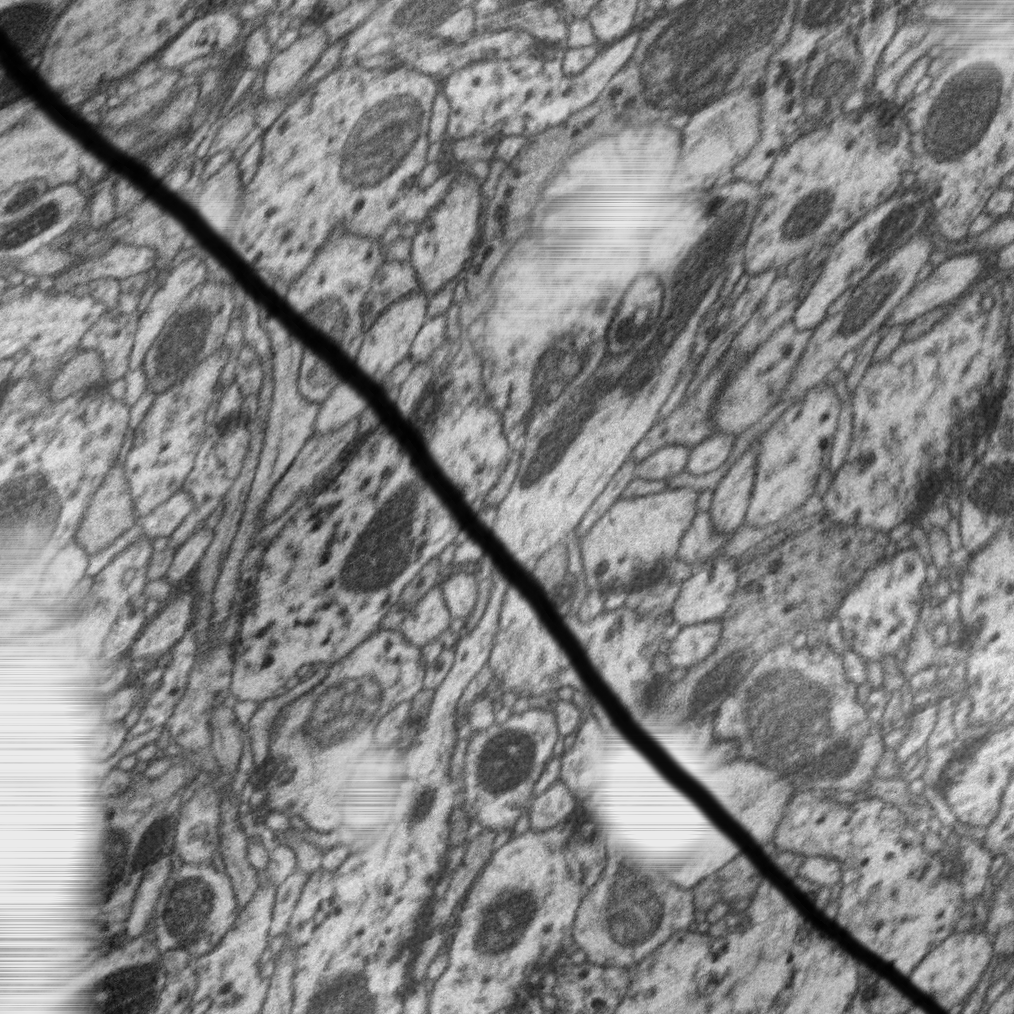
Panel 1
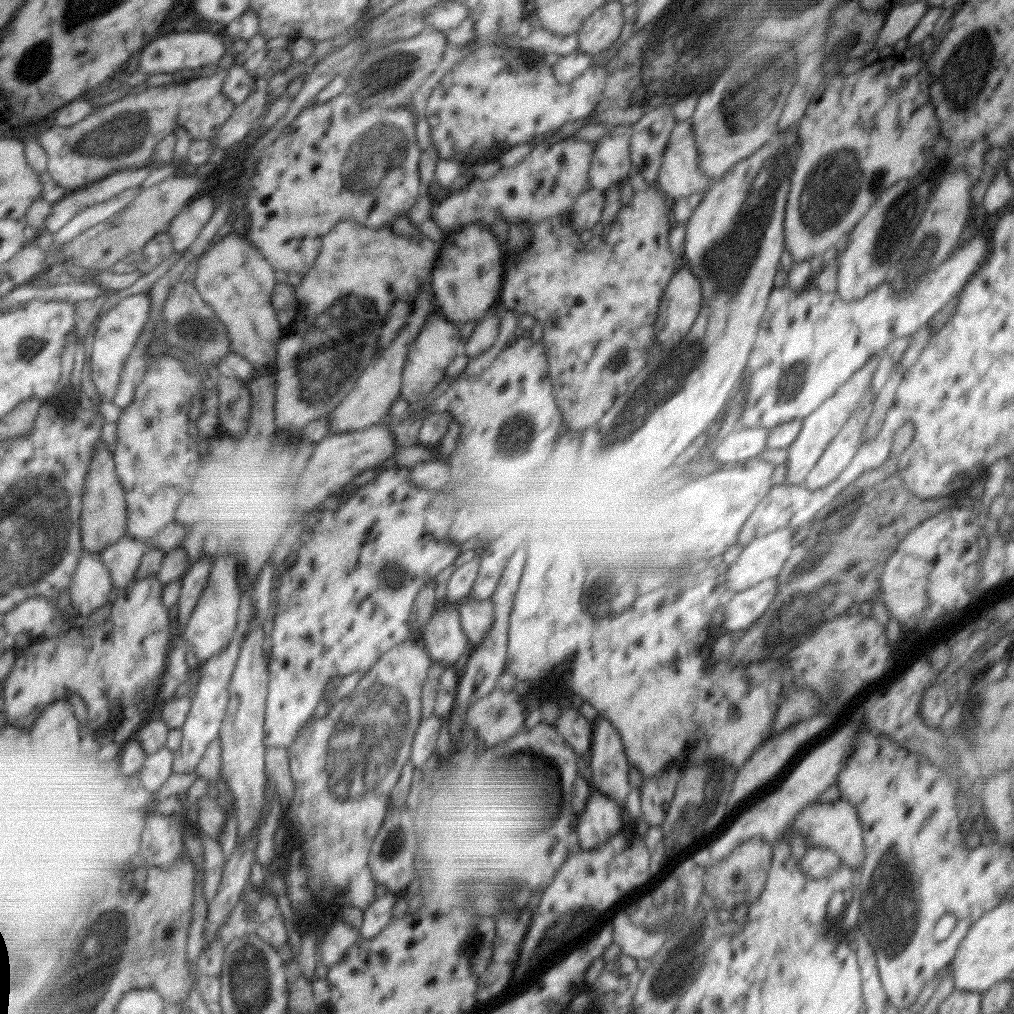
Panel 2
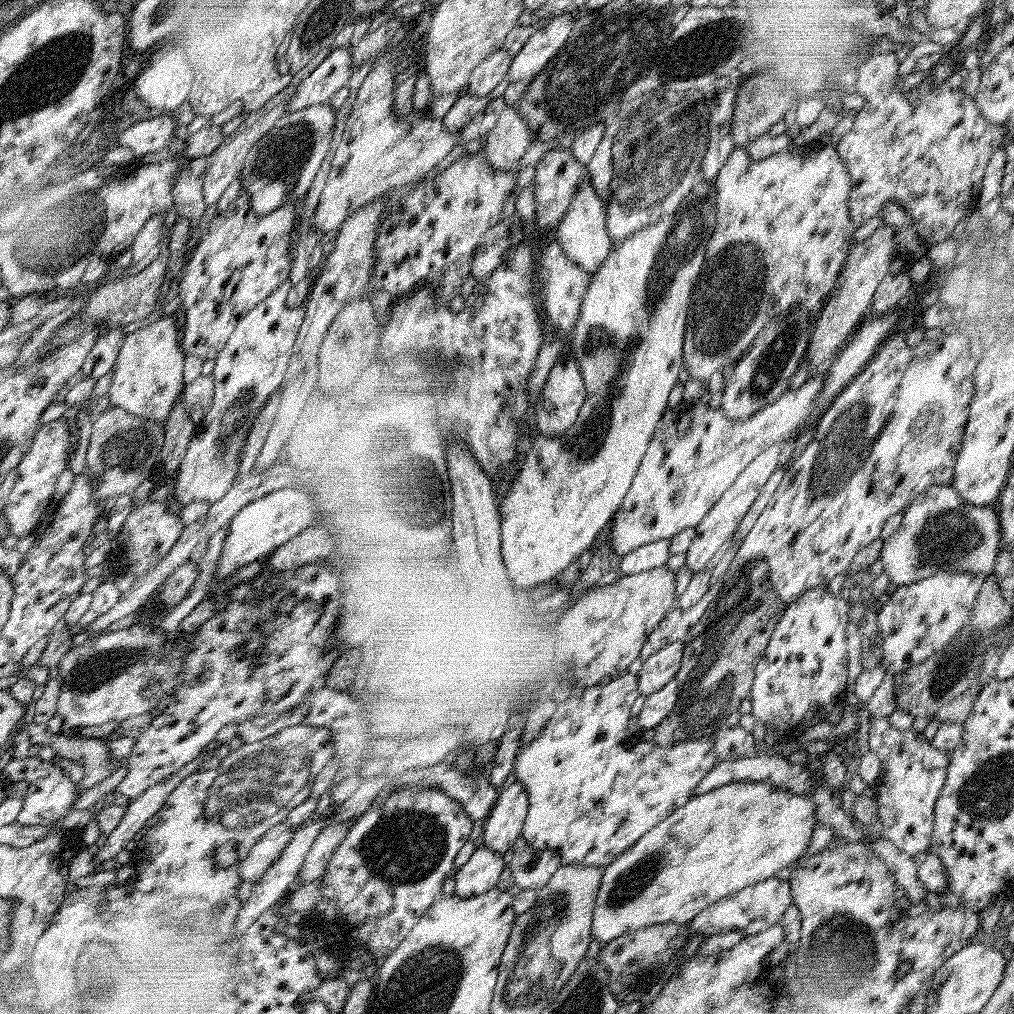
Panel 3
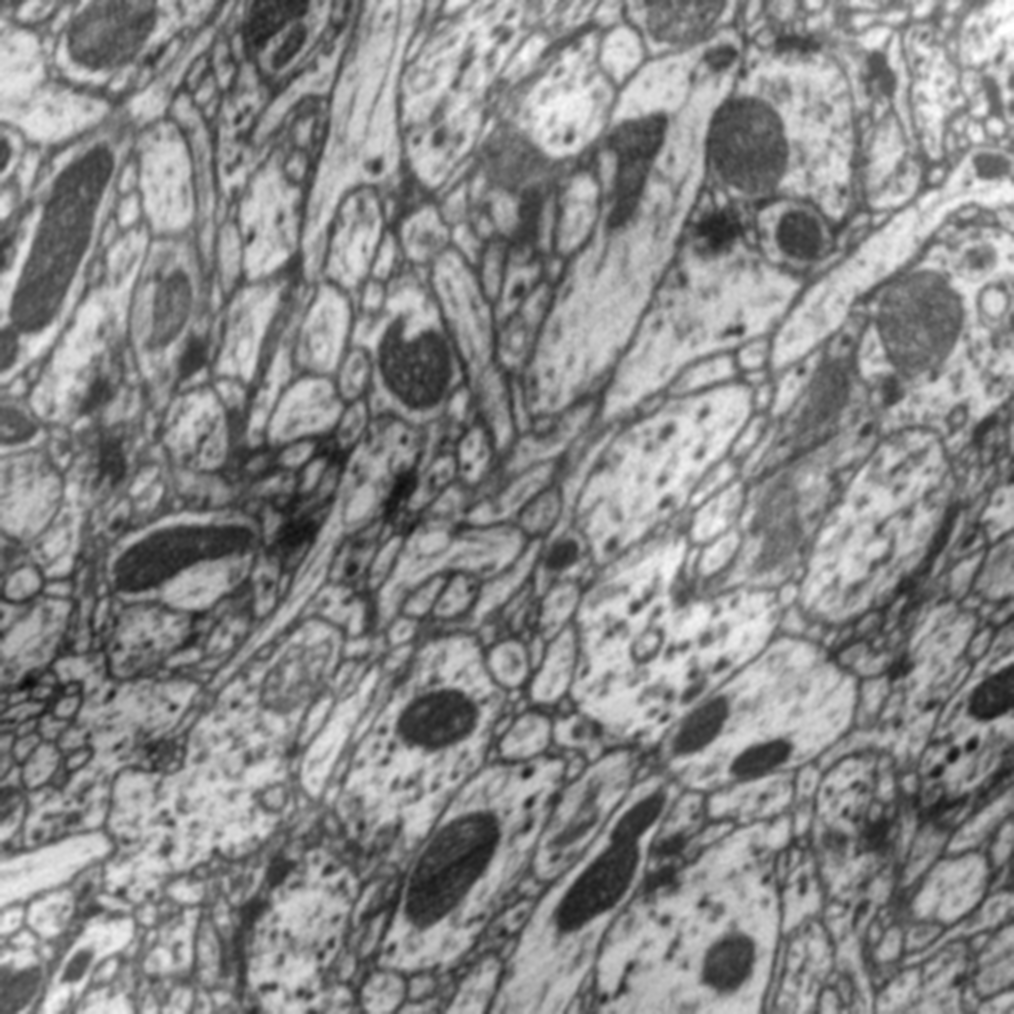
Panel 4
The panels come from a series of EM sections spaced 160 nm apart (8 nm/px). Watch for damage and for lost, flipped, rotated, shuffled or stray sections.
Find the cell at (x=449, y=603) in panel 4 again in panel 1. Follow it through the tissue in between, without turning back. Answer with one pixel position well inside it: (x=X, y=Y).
(x=460, y=592)

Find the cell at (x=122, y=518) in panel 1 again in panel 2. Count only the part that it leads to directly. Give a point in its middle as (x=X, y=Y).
(x=106, y=516)

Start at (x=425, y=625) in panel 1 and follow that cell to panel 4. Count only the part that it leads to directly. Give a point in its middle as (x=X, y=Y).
(x=423, y=601)

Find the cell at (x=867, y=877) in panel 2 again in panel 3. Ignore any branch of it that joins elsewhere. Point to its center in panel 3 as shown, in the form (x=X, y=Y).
(x=855, y=937)

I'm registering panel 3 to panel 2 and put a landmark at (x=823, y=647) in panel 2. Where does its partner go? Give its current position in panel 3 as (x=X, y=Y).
(x=715, y=742)

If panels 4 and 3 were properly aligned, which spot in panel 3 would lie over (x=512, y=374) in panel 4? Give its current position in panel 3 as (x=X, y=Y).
(x=500, y=520)

